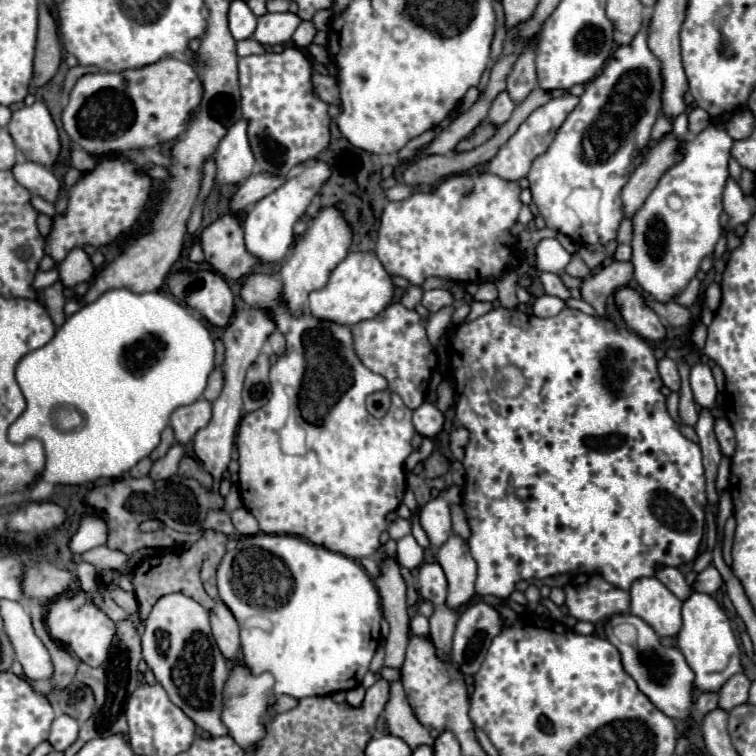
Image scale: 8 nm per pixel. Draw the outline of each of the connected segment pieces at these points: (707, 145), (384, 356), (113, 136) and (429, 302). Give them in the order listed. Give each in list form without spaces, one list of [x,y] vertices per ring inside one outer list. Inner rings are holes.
[[[708,126],[700,134],[696,134],[692,140],[684,142],[678,146],[678,152],[682,152],[682,160],[670,166],[642,208],[634,214],[632,218],[632,258],[630,264],[634,266],[632,278],[638,282],[638,286],[656,302],[668,304],[680,292],[686,288],[686,284],[696,276],[700,270],[702,258],[710,256],[714,252],[714,246],[722,234],[720,228],[720,214],[722,214],[722,190],[724,190],[724,180],[728,180],[728,158],[730,158],[730,148],[734,140],[728,136],[726,130],[720,130],[716,126]]]
[[[390,304],[374,320],[362,320],[352,326],[354,348],[362,364],[388,380],[390,392],[396,392],[408,408],[418,408],[424,402],[432,370],[436,366],[436,354],[426,338],[426,322],[416,310],[408,310],[402,304]]]
[[[164,58],[142,68],[122,72],[86,74],[70,92],[62,124],[70,140],[90,154],[116,154],[132,148],[152,148],[180,136],[196,116],[204,86],[190,64]],[[190,76],[192,80],[186,80]],[[134,108],[134,116],[132,116]]]
[[[428,290],[428,292],[424,292],[424,296],[422,296],[422,306],[428,310],[428,312],[438,312],[440,308],[444,308],[444,306],[450,306],[454,300],[452,300],[452,296],[450,296],[450,292],[448,290]]]

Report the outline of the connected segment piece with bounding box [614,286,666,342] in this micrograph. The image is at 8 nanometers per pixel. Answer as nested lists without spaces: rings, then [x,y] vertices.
[[[622,286],[614,294],[614,304],[620,310],[628,328],[632,328],[632,332],[636,332],[638,336],[644,336],[644,340],[652,340],[652,342],[664,338],[666,330],[660,322],[660,316],[646,304],[646,298],[642,294],[638,294],[636,288]]]

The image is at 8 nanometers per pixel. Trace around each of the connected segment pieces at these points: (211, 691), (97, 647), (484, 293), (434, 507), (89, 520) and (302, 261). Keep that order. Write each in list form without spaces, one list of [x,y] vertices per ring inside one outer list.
[[[168,594],[154,604],[144,624],[142,658],[154,672],[156,682],[198,728],[210,732],[212,736],[226,736],[228,728],[222,722],[222,694],[230,676],[230,666],[216,648],[208,612],[184,594]]]
[[[78,592],[74,598],[66,600],[60,598],[48,606],[48,630],[54,640],[60,640],[60,644],[68,646],[82,662],[88,666],[100,666],[110,650],[112,644],[112,620],[100,612],[96,606],[88,604],[84,592]]]
[[[492,282],[480,284],[478,292],[472,294],[472,300],[476,300],[476,302],[494,302],[496,298],[498,298],[498,290],[496,290],[496,286]]]
[[[450,486],[448,490],[442,490],[436,498],[432,498],[422,510],[420,510],[420,524],[426,530],[432,548],[440,548],[444,540],[452,534],[452,504],[462,502],[462,490],[458,486]]]
[[[84,516],[80,522],[78,532],[74,534],[70,548],[74,554],[84,554],[96,546],[102,546],[106,542],[108,534],[106,534],[106,522],[98,516]]]
[[[324,208],[322,212],[318,212],[312,218],[312,226],[304,232],[302,240],[296,244],[292,258],[286,260],[284,266],[280,268],[280,278],[284,282],[282,292],[284,292],[284,298],[286,298],[286,302],[294,314],[300,314],[306,308],[310,292],[320,290],[328,284],[332,270],[348,254],[350,240],[352,240],[350,226],[344,222],[342,214],[336,208]]]

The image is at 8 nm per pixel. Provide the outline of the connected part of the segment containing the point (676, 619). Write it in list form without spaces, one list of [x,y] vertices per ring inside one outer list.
[[[638,578],[630,588],[630,612],[656,628],[658,636],[676,636],[682,624],[682,602],[660,580]]]

